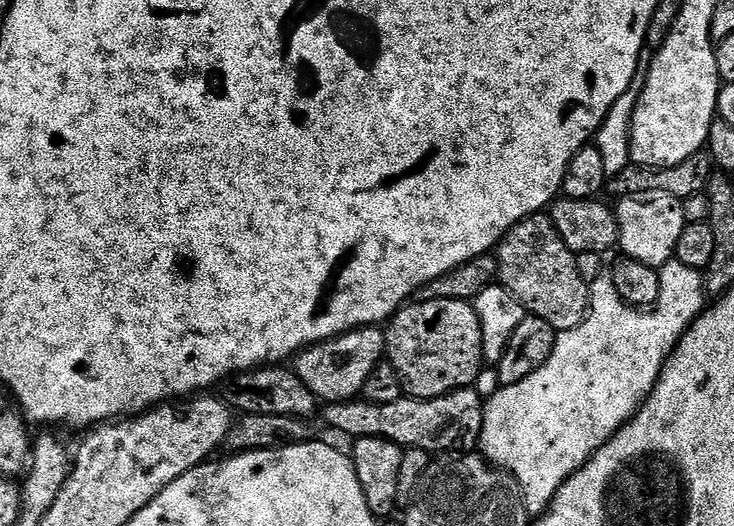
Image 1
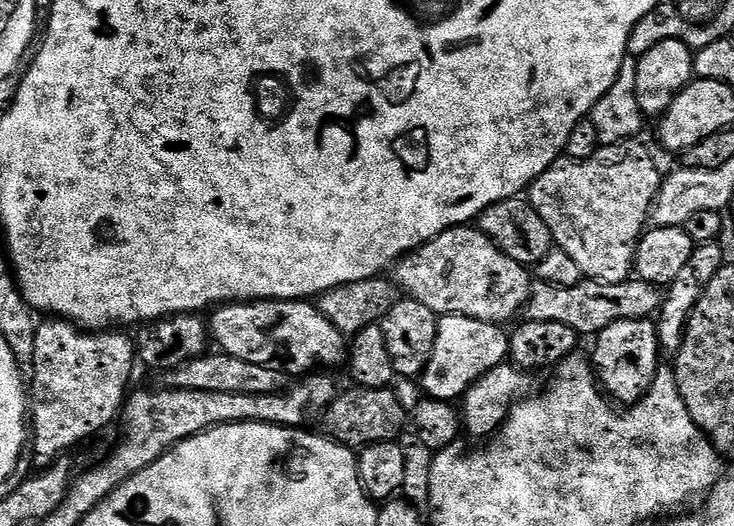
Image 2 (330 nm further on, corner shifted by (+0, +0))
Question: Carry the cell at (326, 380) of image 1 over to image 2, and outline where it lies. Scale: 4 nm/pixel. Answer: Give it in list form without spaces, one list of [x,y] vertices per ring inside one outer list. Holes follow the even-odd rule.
[[[241,300],[219,305],[211,316],[210,336],[219,351],[234,358],[242,358],[242,362],[270,366],[292,378],[316,374],[321,370],[336,370],[332,368],[338,367],[339,364],[341,367],[348,358],[349,337],[340,332],[338,326],[330,322],[330,318],[323,316],[315,303],[308,300]]]

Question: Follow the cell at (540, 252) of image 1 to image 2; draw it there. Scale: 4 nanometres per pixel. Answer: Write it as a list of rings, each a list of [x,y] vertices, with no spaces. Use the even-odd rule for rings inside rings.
[[[476,226],[451,228],[438,234],[438,238],[426,242],[421,248],[415,248],[396,261],[394,279],[411,299],[425,304],[437,317],[465,316],[501,326],[507,325],[507,320],[515,321],[515,316],[527,309],[534,283],[533,273],[525,265],[514,262],[510,254],[498,250],[494,241]]]

